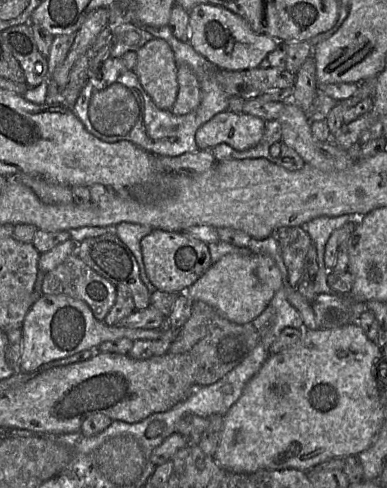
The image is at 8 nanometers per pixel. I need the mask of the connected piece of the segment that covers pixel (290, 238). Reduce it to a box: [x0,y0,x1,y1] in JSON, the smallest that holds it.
[271,226,312,288]

